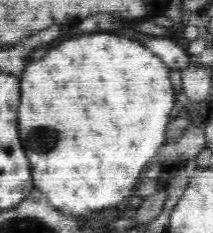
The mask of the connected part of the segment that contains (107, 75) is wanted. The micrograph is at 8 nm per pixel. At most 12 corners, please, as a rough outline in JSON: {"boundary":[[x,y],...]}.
{"boundary":[[80,34],[28,64],[35,188],[117,206],[166,144],[170,68]]}

